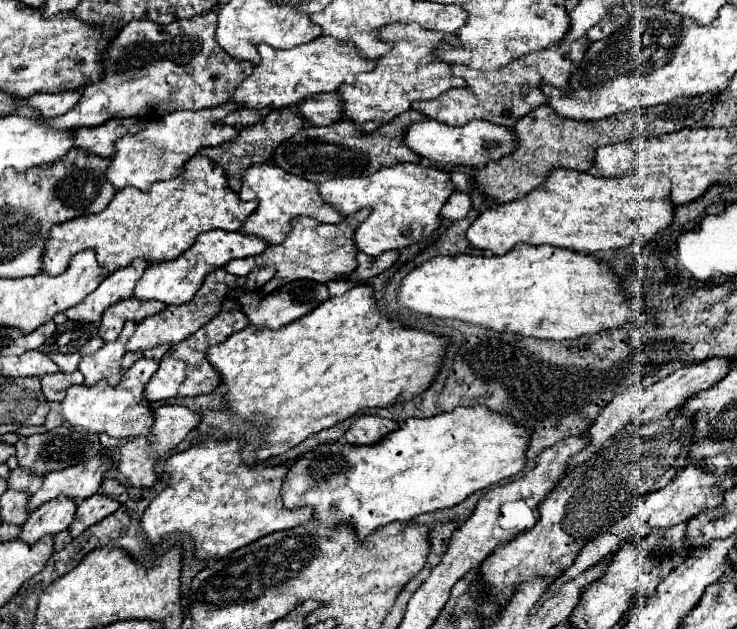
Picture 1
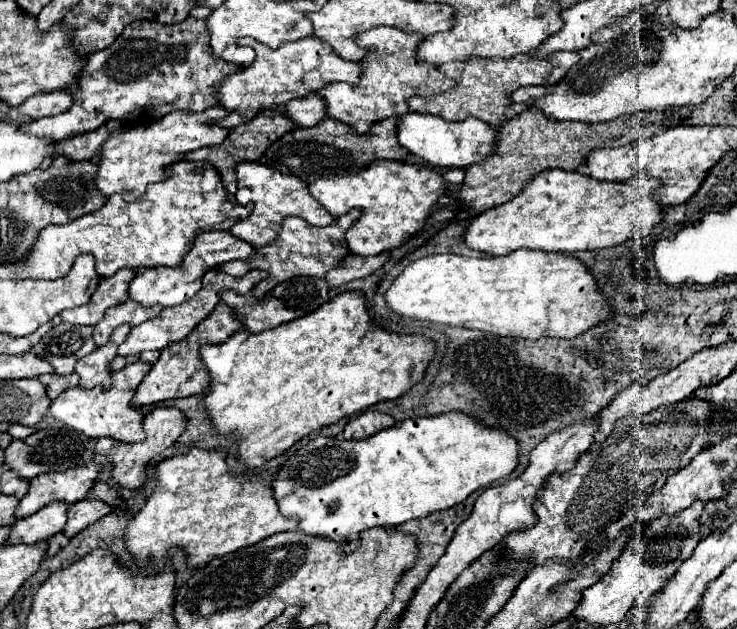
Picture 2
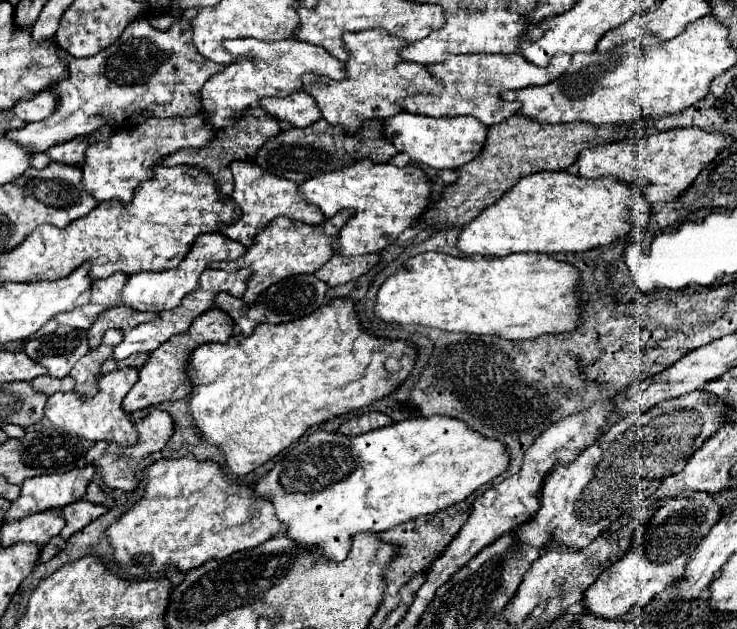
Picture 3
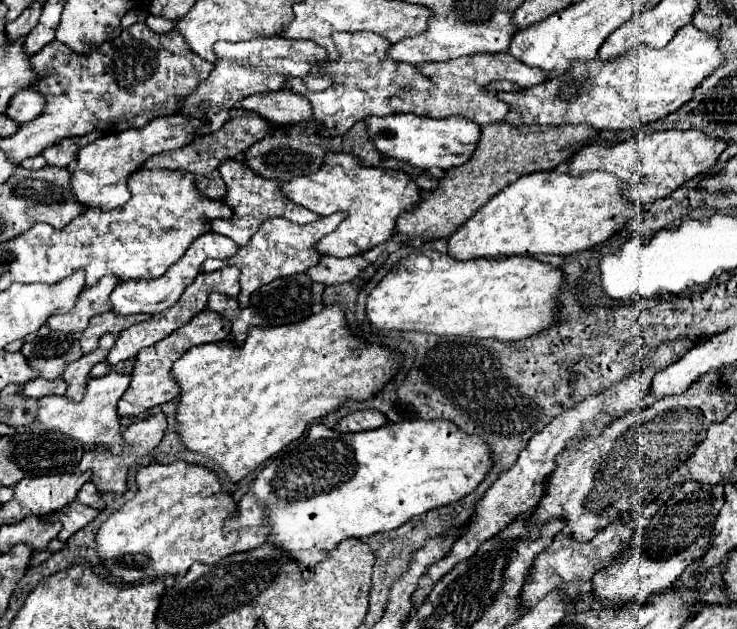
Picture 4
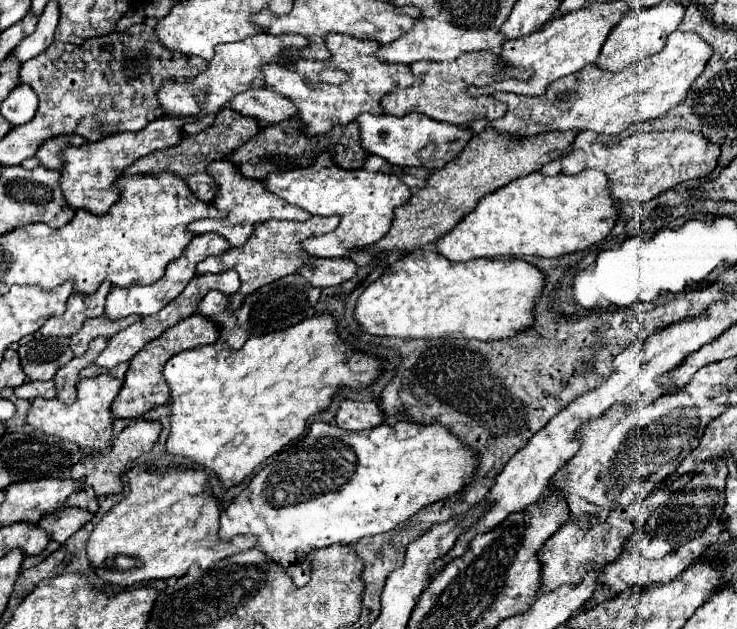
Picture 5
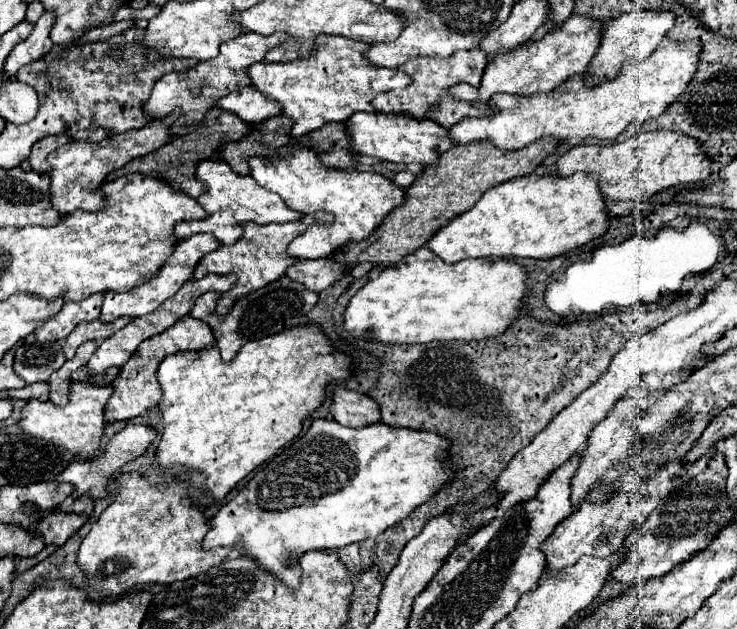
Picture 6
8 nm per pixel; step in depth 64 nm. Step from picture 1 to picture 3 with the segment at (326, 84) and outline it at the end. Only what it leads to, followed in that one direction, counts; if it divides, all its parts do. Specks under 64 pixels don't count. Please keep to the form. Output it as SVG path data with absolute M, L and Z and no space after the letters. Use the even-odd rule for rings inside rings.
M240 38L240 40L226 40L224 48L228 52L240 56L238 62L226 66L224 72L212 76L204 88L202 88L202 106L204 114L208 114L214 130L222 130L232 126L244 116L244 110L258 104L262 98L286 98L294 92L302 92L304 88L304 74L314 76L328 76L332 80L344 80L346 78L346 66L344 62L330 56L330 52L322 46L314 46L304 40L278 40L278 42L262 42L256 38ZM246 54L252 54L254 58L248 60Z

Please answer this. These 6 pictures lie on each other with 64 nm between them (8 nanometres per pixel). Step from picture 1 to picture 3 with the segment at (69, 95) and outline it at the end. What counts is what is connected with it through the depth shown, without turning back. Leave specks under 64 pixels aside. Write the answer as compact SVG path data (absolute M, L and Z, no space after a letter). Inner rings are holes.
M44 90L36 96L32 96L30 100L22 100L14 106L14 112L18 118L26 120L26 122L36 122L36 120L44 120L48 118L54 110L56 110L58 98L52 90Z

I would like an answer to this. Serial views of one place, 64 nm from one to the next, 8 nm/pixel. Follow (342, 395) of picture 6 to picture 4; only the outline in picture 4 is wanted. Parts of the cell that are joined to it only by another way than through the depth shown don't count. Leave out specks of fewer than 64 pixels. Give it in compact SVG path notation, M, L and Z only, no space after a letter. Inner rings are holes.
M356 410L354 414L340 420L340 432L364 432L380 428L388 422L388 418L378 410Z

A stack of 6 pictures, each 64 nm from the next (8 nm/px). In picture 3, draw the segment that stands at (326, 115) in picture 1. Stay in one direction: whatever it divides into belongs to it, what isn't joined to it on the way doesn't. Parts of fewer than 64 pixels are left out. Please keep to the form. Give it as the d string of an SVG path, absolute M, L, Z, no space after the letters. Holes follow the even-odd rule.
M306 92L292 94L286 98L276 98L276 100L264 98L264 100L260 100L260 106L264 110L268 110L274 118L278 118L282 122L290 122L298 128L306 128L322 118L322 112L318 108L316 100Z

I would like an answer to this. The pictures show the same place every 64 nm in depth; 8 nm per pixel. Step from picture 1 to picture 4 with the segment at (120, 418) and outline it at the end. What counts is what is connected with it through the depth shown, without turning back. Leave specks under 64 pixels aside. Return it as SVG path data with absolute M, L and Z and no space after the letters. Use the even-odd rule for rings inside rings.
M110 372L102 378L92 378L86 388L86 396L82 402L74 402L68 396L44 396L40 398L40 412L38 422L42 422L46 428L64 432L66 436L72 436L74 440L80 440L82 444L106 444L112 450L122 450L124 438L122 438L122 424L116 410L118 400L128 390L132 376Z

